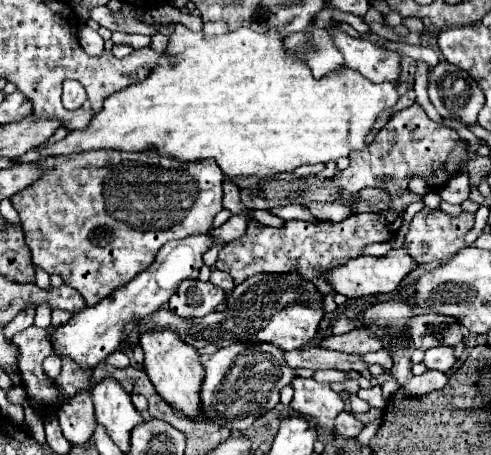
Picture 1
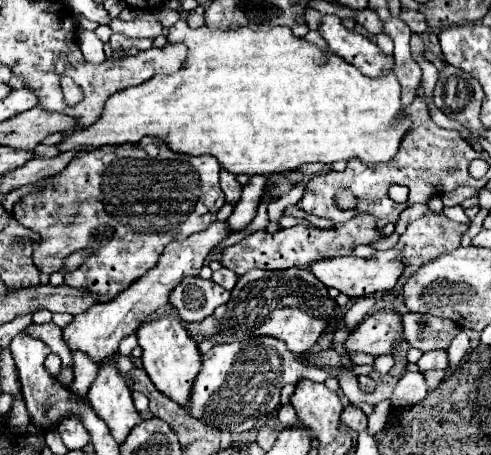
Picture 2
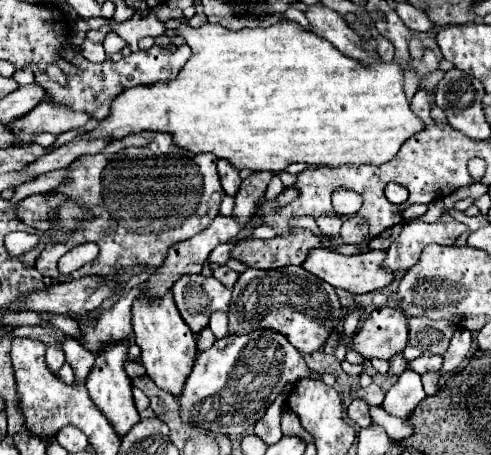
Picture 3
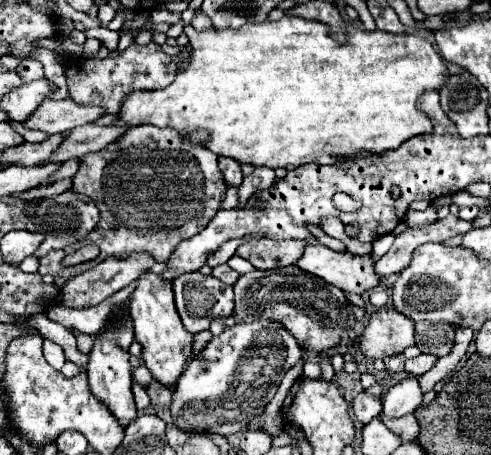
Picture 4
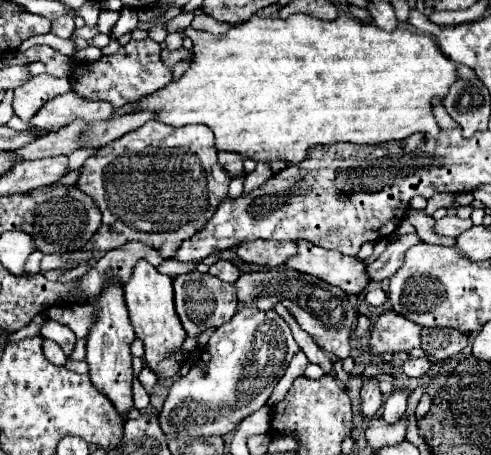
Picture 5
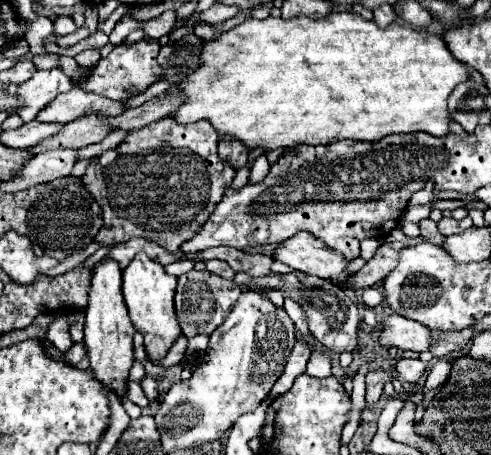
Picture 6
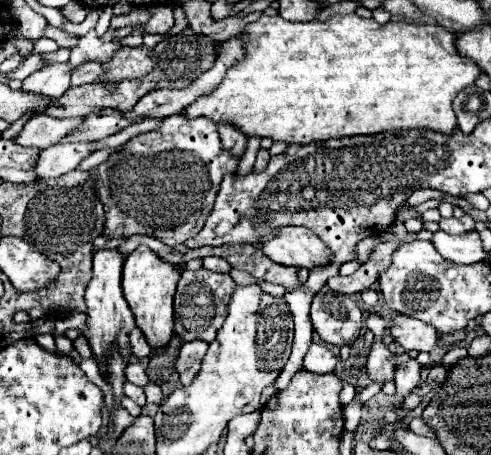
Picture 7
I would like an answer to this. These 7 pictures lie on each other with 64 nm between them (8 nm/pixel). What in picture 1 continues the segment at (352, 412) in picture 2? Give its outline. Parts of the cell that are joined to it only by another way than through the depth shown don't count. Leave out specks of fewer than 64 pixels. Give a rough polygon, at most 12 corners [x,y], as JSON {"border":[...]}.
{"border":[[342,412],[336,418],[334,434],[356,438],[362,424],[352,412]]}

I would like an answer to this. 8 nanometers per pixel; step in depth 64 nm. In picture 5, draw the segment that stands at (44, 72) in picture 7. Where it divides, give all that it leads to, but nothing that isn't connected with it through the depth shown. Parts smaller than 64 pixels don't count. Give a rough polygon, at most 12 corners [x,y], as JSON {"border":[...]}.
{"border":[[34,76],[14,90],[14,114],[28,122],[60,96],[62,78]]}

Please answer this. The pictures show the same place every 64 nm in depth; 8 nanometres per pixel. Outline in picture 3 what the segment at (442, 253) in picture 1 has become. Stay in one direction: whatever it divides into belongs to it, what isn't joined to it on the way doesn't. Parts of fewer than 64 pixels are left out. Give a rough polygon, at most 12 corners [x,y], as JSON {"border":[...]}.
{"border":[[442,214],[404,224],[384,266],[410,270],[428,244],[452,246],[468,226]]}

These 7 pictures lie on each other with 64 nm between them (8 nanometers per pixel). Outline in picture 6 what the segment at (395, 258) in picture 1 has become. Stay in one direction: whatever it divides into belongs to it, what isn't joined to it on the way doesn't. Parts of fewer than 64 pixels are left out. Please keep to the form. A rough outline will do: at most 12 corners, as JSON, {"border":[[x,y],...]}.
{"border":[[298,232],[274,256],[292,270],[344,284],[348,260]]}

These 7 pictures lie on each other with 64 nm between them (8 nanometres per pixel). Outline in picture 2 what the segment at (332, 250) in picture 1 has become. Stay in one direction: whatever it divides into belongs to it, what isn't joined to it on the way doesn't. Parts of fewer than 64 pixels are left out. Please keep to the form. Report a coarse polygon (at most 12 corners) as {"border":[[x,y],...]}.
{"border":[[358,214],[330,230],[302,222],[248,234],[220,264],[238,278],[260,270],[310,270],[384,236]]}

